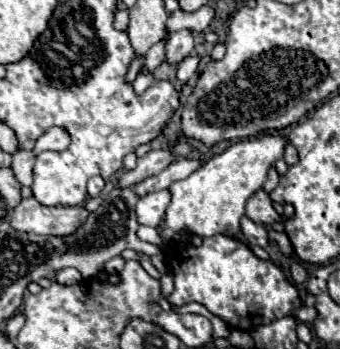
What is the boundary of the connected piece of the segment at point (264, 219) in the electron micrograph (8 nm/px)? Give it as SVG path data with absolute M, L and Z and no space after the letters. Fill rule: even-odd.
M261 188L257 190L249 202L247 202L247 216L257 222L257 224L263 224L263 226L271 226L273 222L279 220L279 214L275 212L273 208L273 202L269 198L269 194Z

